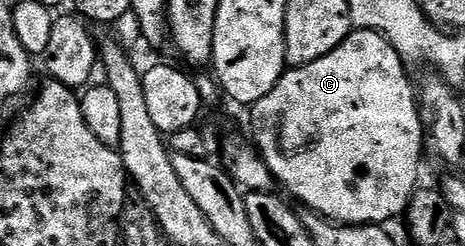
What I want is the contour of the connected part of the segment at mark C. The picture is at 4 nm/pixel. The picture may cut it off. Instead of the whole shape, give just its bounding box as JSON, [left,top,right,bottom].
[251,29,427,226]

